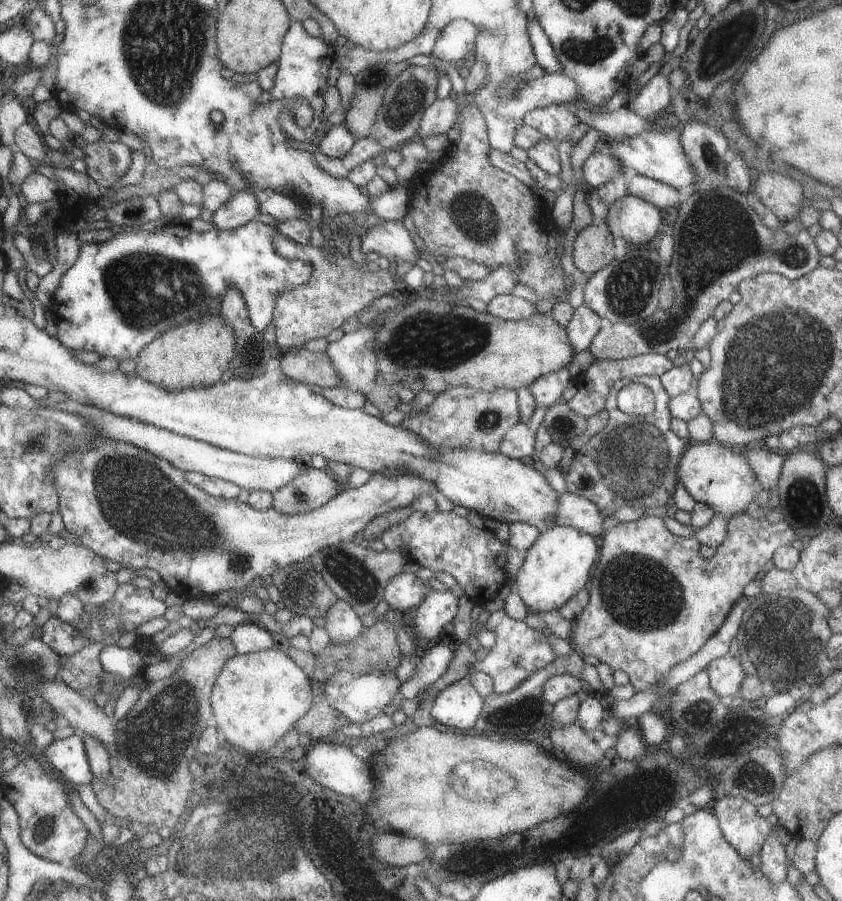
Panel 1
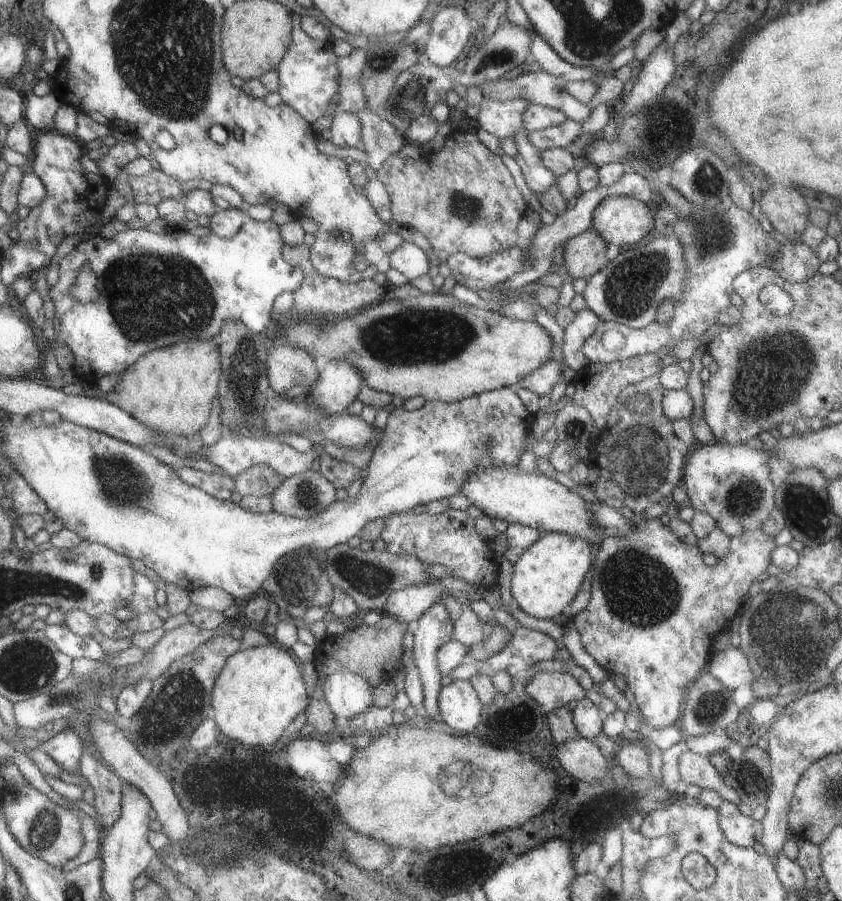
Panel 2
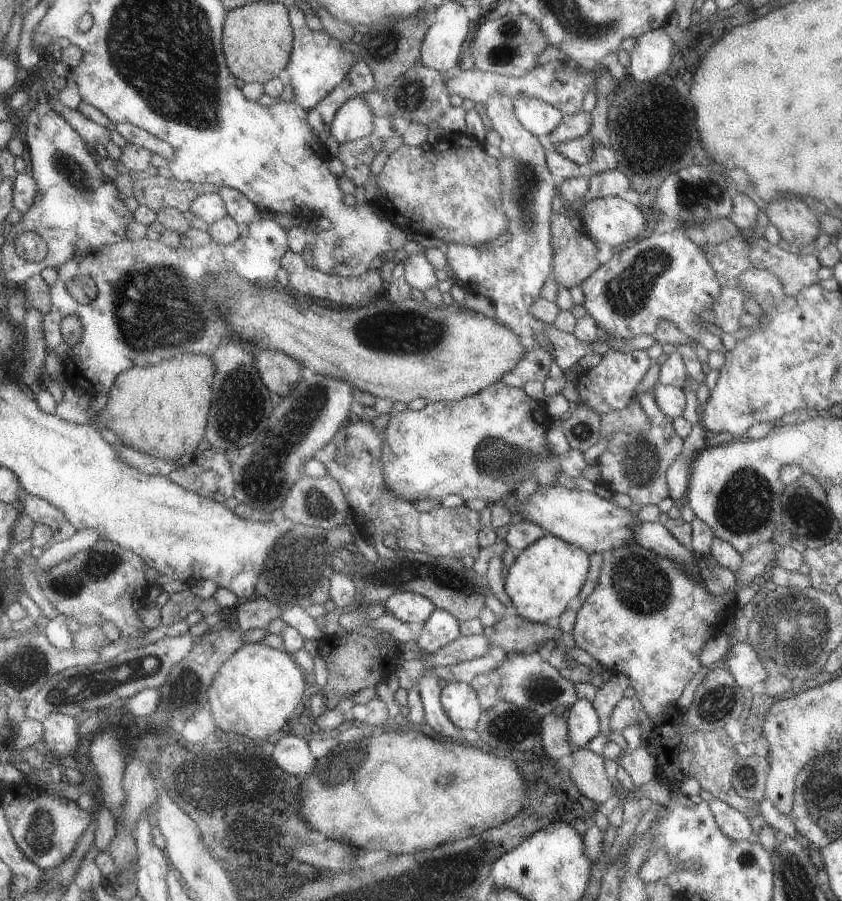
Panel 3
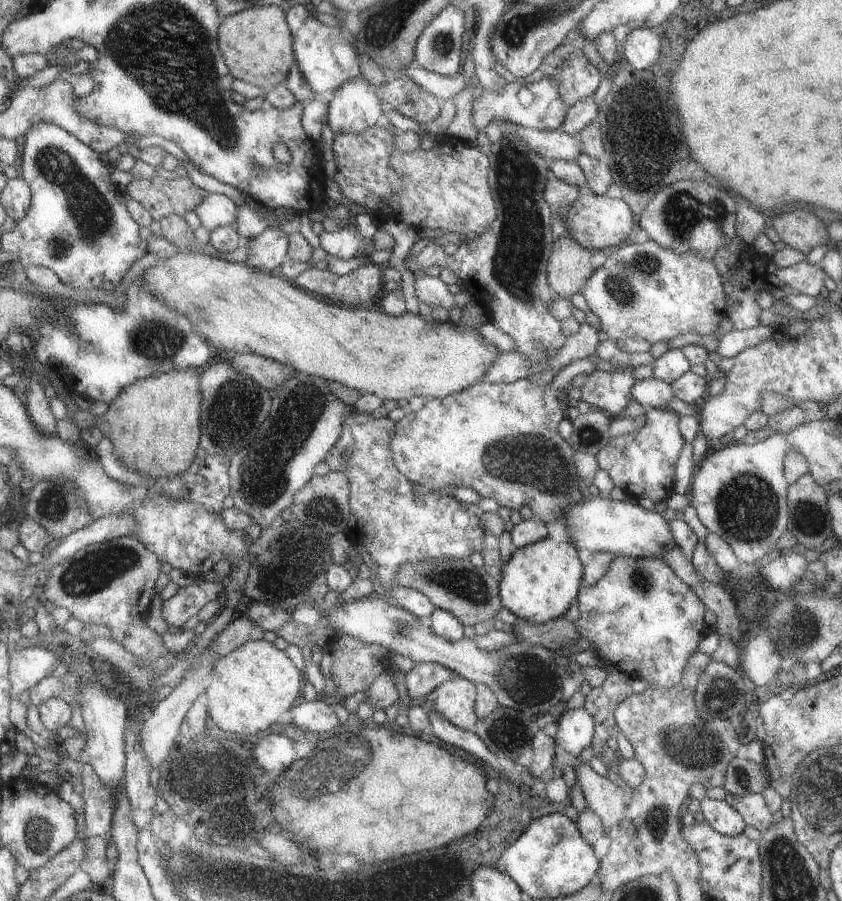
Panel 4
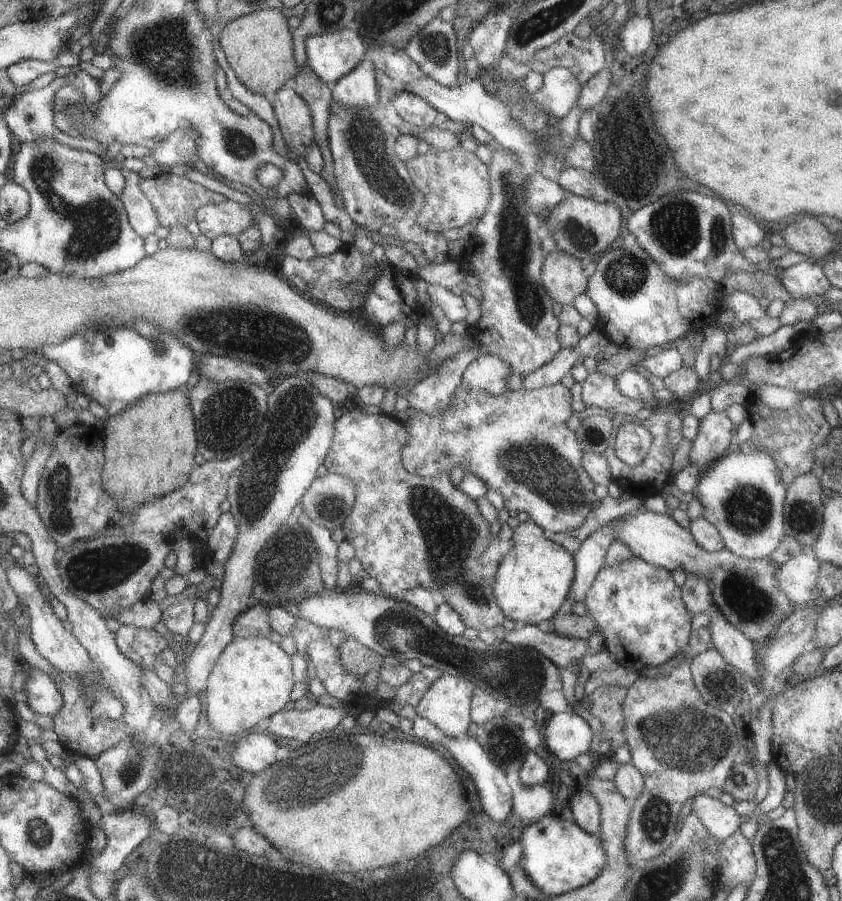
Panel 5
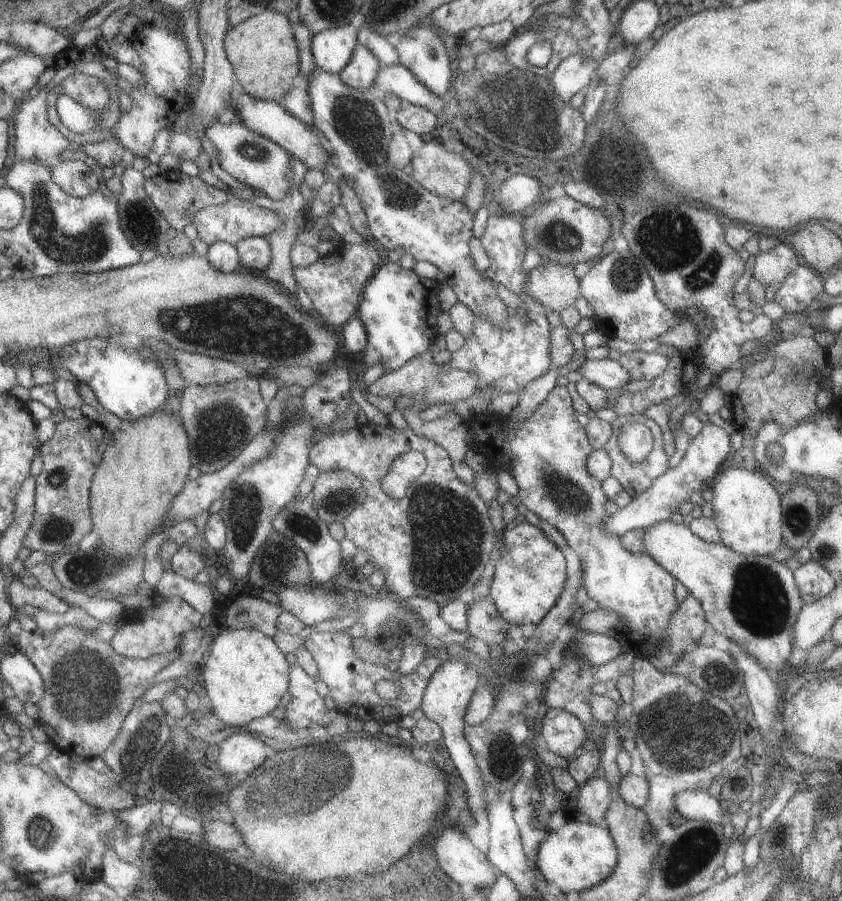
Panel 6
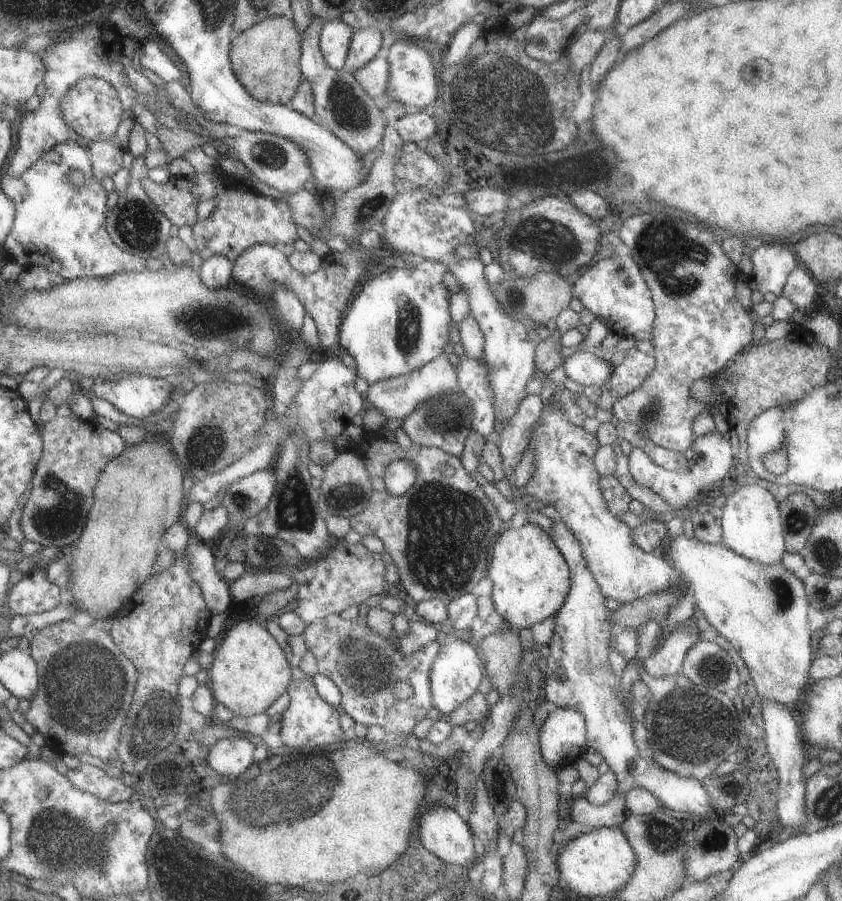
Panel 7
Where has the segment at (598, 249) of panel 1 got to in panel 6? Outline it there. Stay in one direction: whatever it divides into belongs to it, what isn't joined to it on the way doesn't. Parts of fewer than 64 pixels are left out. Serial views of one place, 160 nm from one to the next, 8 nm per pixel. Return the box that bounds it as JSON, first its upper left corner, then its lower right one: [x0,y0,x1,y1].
[522,262,579,312]

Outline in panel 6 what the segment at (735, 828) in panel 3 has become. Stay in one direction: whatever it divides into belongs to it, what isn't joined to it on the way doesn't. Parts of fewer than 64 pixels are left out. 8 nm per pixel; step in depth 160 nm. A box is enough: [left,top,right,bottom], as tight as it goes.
[673,789,723,825]

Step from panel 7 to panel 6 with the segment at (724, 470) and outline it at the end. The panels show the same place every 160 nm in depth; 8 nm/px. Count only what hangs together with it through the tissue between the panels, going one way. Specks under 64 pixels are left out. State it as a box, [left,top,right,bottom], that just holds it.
[604,422,732,536]

